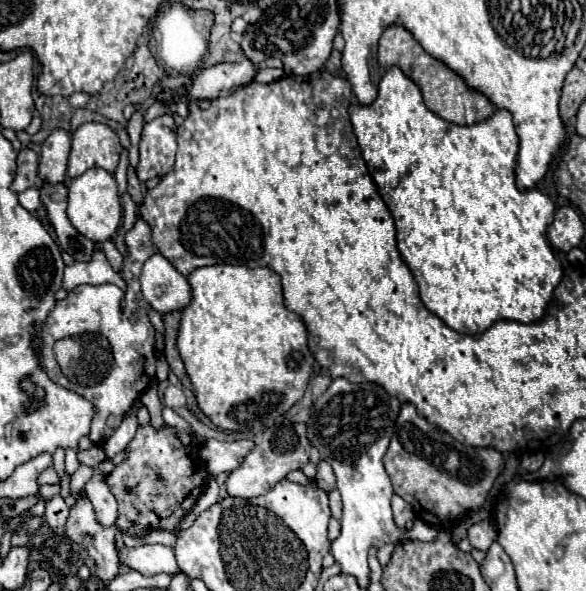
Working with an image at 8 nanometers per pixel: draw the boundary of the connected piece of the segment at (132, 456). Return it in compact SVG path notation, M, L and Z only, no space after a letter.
M151 425L139 427L127 445L129 459L107 475L111 493L119 503L117 527L141 537L141 529L177 531L185 513L191 511L205 487L205 465L197 455L197 445L185 447L173 427L155 431Z

